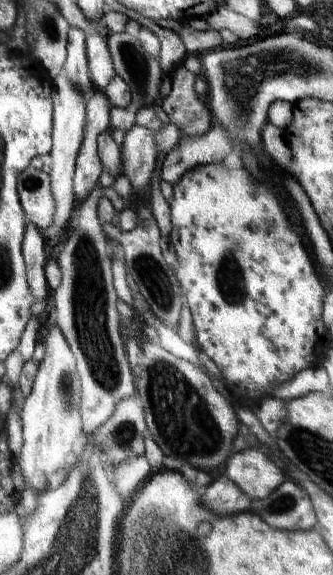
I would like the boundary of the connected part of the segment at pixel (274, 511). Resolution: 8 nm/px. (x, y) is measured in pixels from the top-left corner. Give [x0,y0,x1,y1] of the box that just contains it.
[256,478,317,531]

